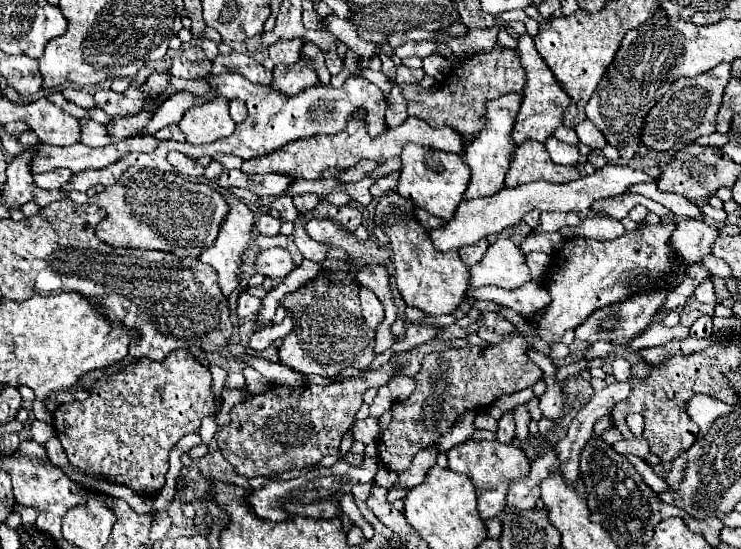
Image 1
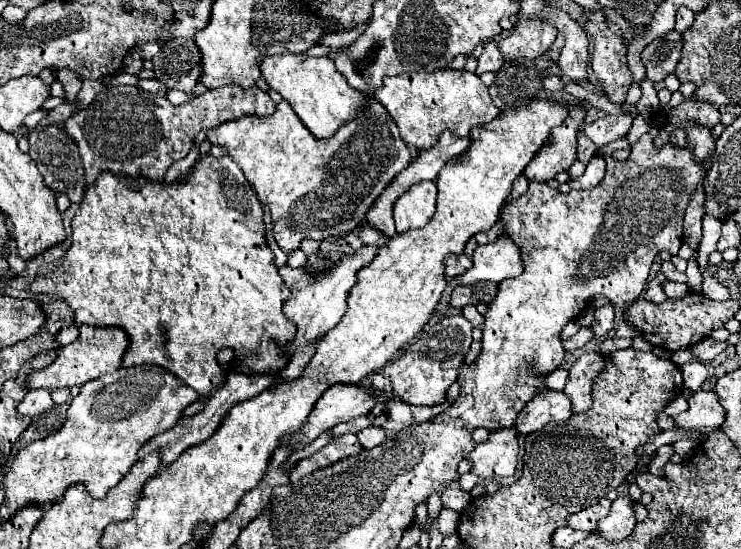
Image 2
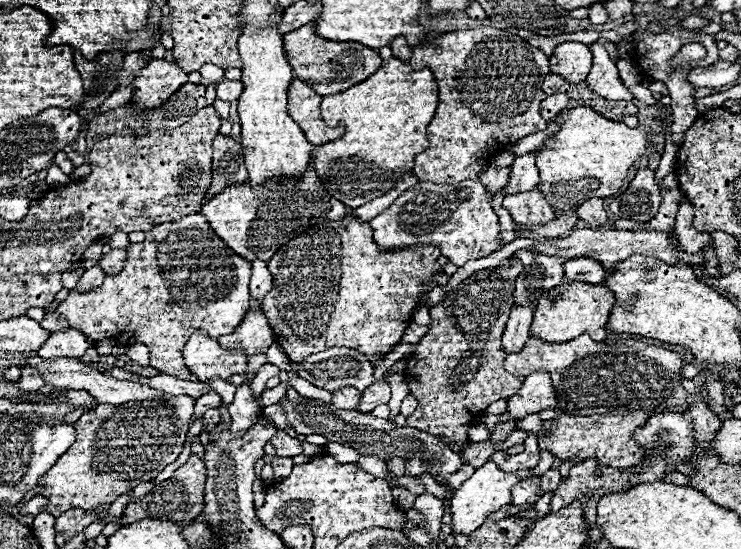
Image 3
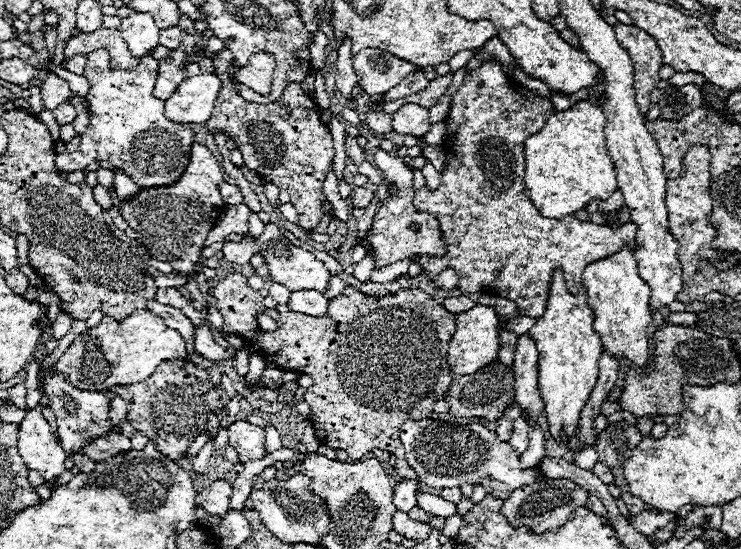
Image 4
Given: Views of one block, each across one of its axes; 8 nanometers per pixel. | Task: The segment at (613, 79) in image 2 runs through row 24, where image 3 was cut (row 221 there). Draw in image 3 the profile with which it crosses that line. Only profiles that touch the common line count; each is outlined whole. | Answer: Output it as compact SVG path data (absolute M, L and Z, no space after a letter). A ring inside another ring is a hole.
M590 198L576 212L578 212L580 220L586 220L592 226L602 226L602 224L608 222L608 214L602 206L602 198Z

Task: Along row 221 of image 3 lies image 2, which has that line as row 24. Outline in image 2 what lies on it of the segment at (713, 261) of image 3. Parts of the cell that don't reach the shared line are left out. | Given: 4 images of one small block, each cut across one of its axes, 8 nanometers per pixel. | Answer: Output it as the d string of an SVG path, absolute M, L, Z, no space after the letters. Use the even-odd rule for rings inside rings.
M680 8L676 14L676 32L684 34L694 24L694 12L690 8Z

